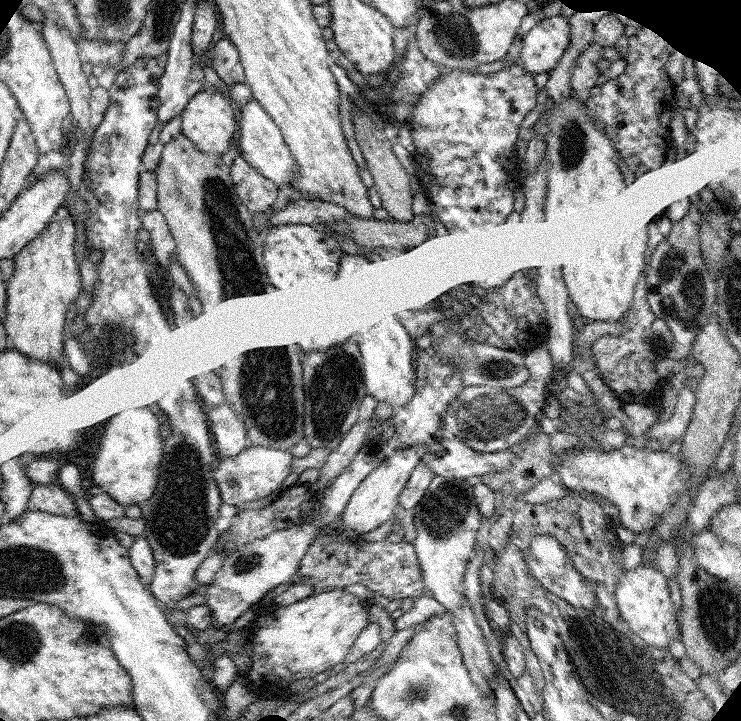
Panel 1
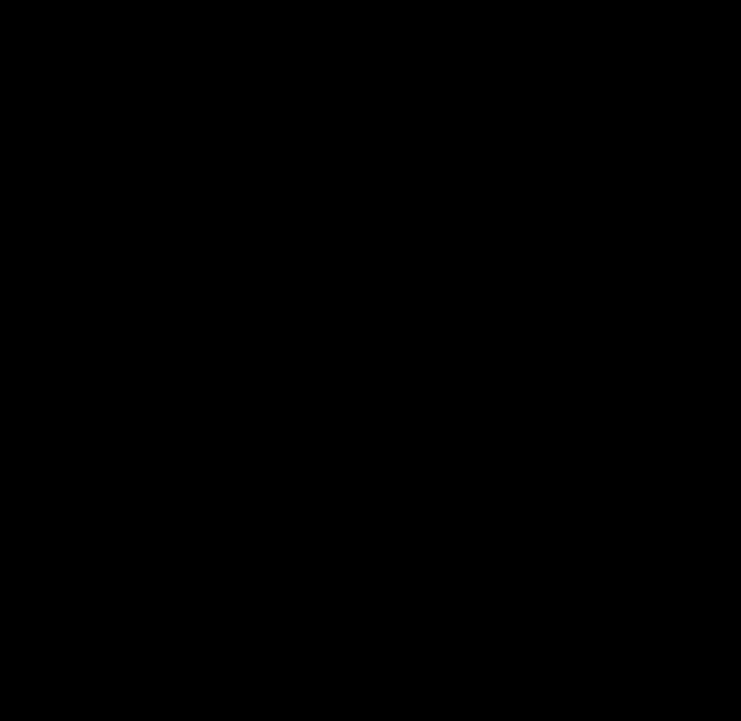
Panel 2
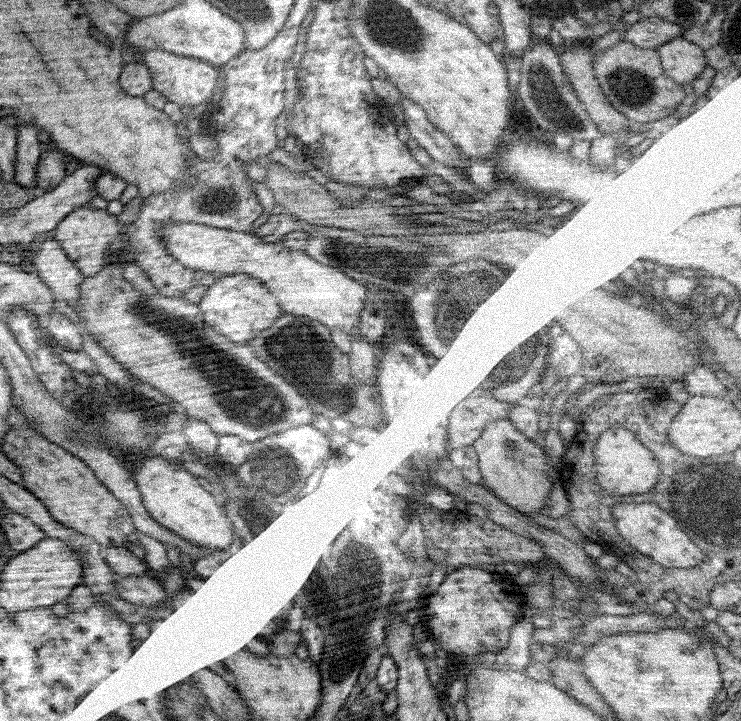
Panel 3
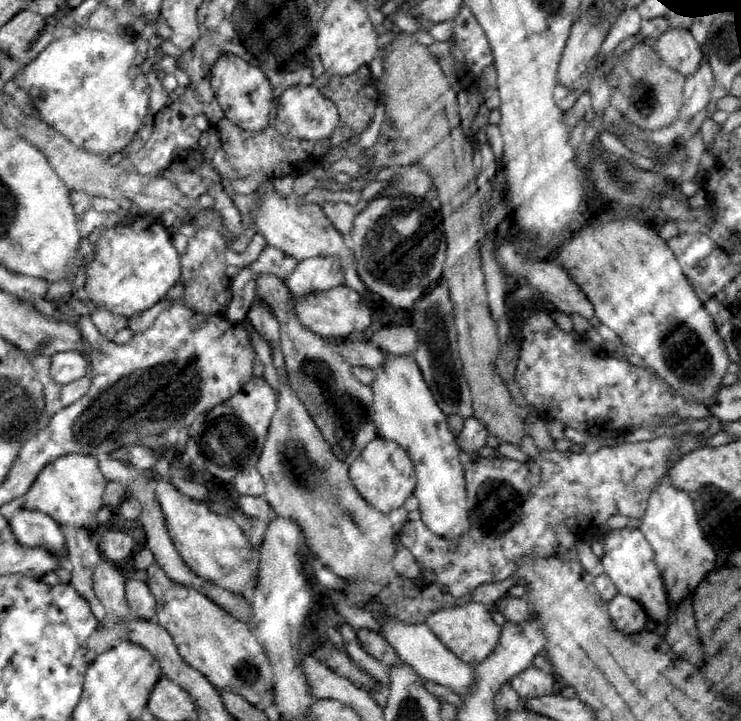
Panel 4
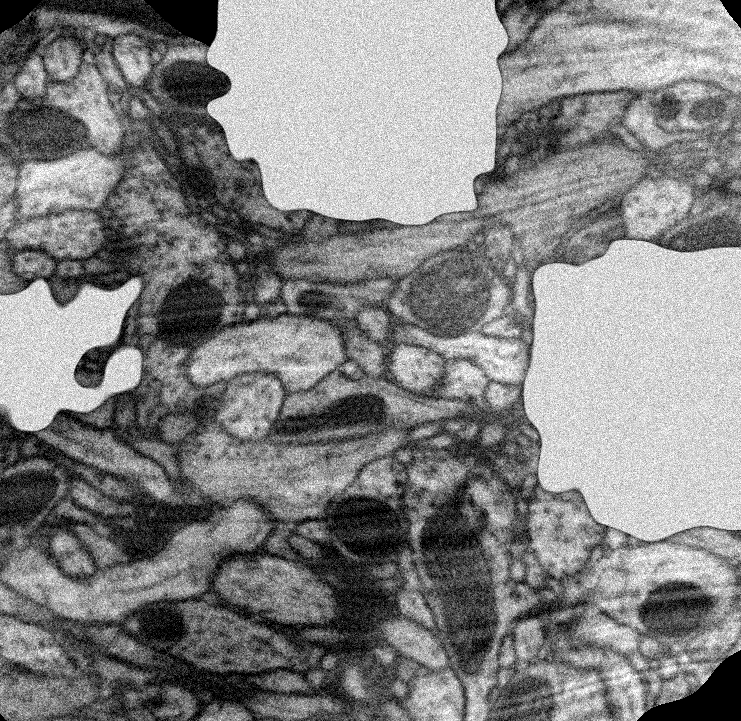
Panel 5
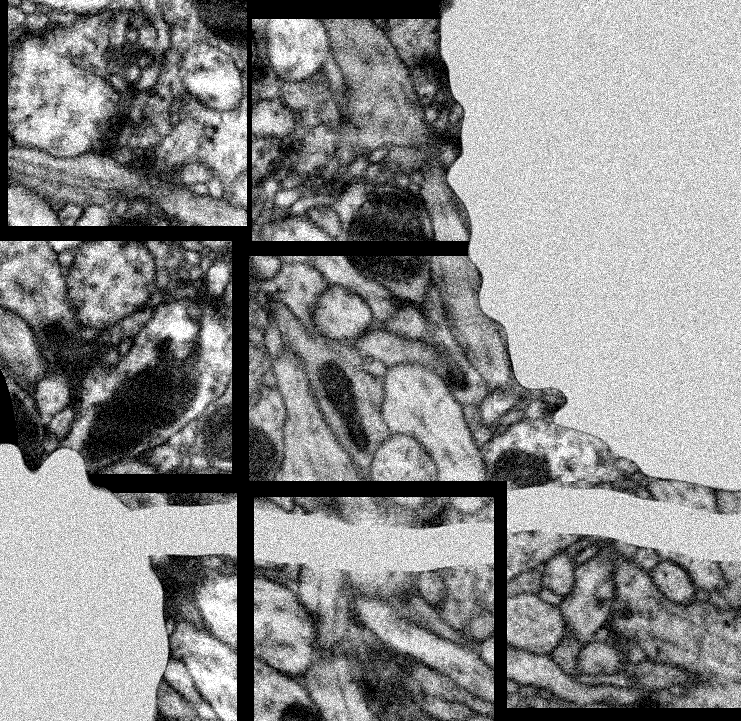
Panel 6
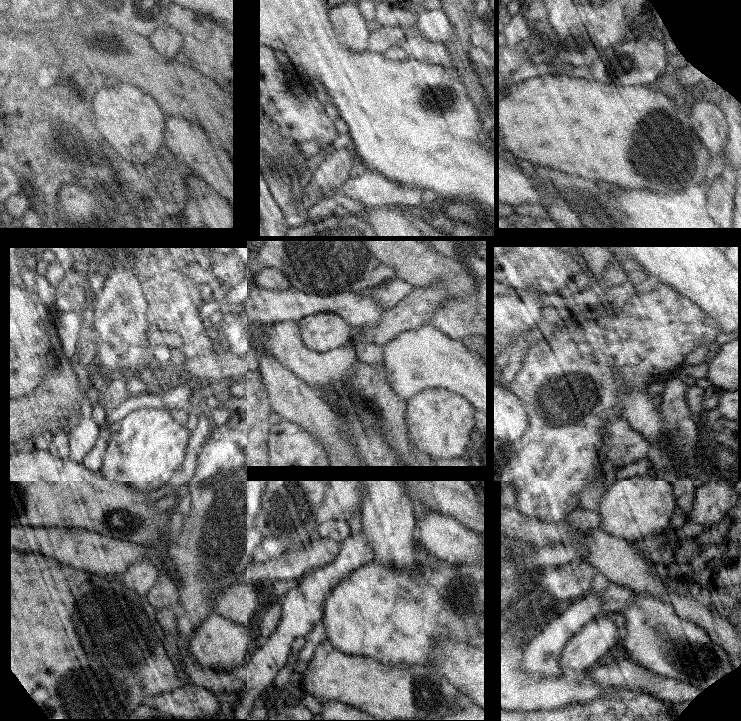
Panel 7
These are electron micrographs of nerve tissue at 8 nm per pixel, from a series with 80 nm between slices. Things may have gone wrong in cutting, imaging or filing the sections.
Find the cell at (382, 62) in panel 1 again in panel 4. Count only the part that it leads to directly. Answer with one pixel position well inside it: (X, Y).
(629, 560)

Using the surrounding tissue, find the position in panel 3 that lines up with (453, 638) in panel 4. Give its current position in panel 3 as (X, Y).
(74, 246)

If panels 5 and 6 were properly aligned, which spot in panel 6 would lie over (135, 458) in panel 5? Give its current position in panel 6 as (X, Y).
(436, 642)

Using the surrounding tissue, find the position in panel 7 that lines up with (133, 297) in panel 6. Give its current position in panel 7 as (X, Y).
(166, 456)

